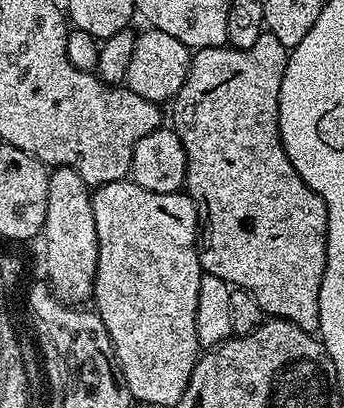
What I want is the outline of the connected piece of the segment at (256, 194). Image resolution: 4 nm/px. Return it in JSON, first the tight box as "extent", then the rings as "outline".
{"extent":[171,33,328,335],"outline":[[[262,33],[258,36],[258,41],[251,48],[245,50],[236,50],[227,44],[222,46],[211,46],[195,51],[192,56],[192,63],[188,69],[186,80],[182,88],[177,92],[176,97],[171,99],[172,122],[171,129],[175,130],[178,140],[182,140],[182,148],[186,152],[186,176],[184,177],[184,186],[186,193],[193,202],[201,219],[204,218],[208,223],[203,223],[202,230],[212,234],[216,226],[228,226],[228,231],[220,238],[217,244],[214,239],[203,239],[202,249],[200,250],[200,269],[205,274],[217,273],[218,268],[222,271],[222,277],[225,278],[233,287],[241,290],[248,290],[250,296],[257,301],[265,315],[274,318],[284,318],[287,322],[293,322],[298,328],[302,328],[310,335],[315,335],[320,328],[320,289],[322,288],[322,276],[326,268],[326,256],[328,255],[328,209],[318,196],[304,183],[302,176],[290,164],[290,160],[284,151],[284,145],[280,139],[280,89],[282,88],[282,76],[288,67],[289,47],[278,44],[278,40],[273,34]]]}

